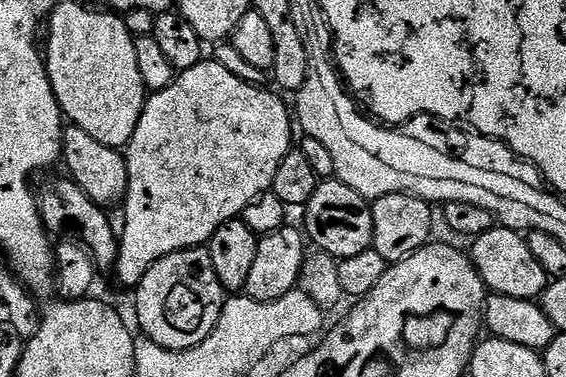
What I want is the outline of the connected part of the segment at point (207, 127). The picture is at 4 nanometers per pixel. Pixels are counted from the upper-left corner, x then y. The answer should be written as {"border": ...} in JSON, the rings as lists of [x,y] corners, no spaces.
{"border":[[[204,59],[182,70],[172,85],[148,96],[137,131],[133,131],[131,142],[125,147],[127,196],[121,205],[123,229],[121,225],[119,258],[113,276],[127,291],[134,290],[149,267],[165,255],[206,246],[217,227],[236,220],[252,199],[270,190],[281,159],[293,148],[293,113],[282,99],[270,88],[237,79],[214,59]]]}

